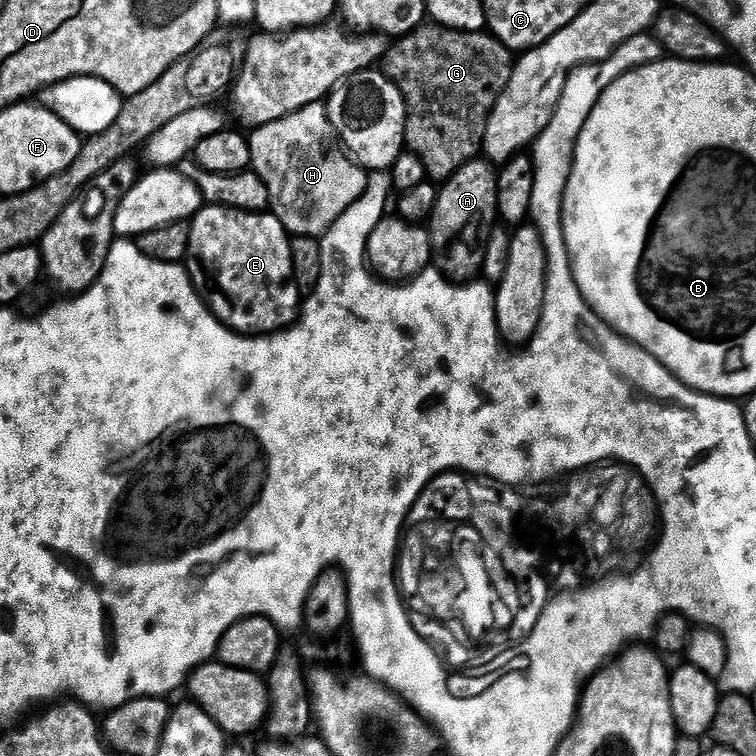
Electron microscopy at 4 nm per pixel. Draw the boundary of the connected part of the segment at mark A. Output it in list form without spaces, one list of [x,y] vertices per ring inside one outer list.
[[[477,158],[463,164],[453,176],[439,185],[436,205],[427,221],[432,240],[432,264],[453,282],[468,282],[481,275],[488,235],[498,220],[496,211],[497,169],[487,159]]]

